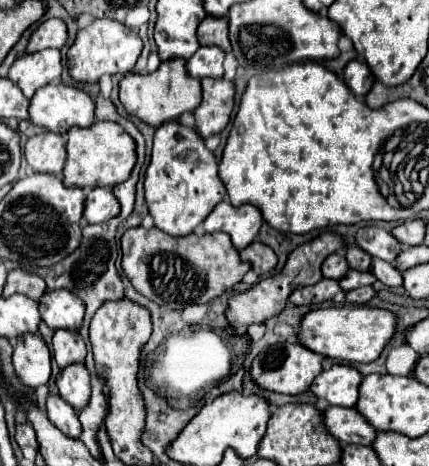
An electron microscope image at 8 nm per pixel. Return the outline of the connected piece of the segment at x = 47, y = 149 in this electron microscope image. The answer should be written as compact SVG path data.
M44 132L32 136L24 146L24 156L34 172L42 174L62 174L66 162L66 140L60 134Z

